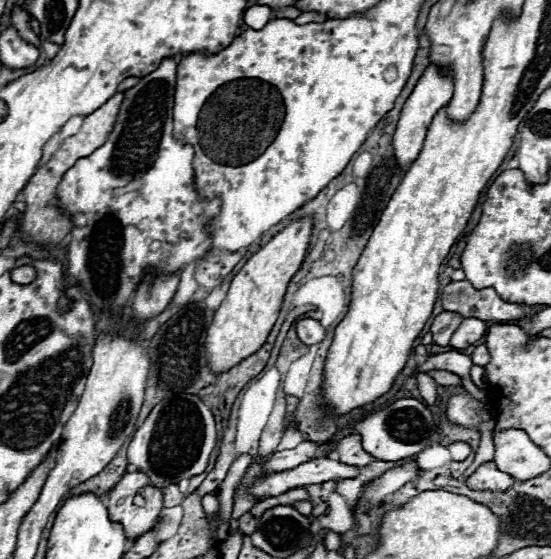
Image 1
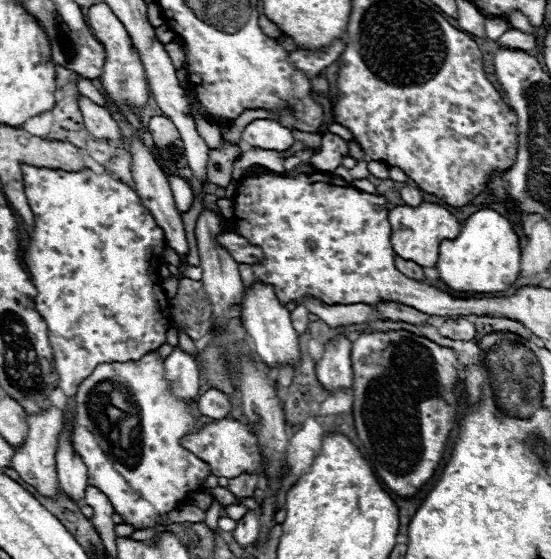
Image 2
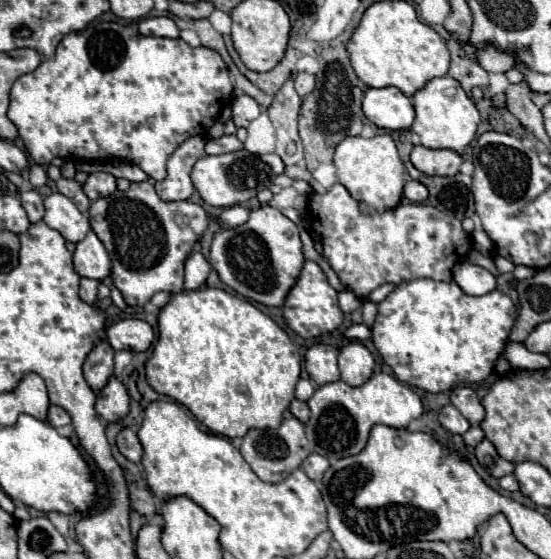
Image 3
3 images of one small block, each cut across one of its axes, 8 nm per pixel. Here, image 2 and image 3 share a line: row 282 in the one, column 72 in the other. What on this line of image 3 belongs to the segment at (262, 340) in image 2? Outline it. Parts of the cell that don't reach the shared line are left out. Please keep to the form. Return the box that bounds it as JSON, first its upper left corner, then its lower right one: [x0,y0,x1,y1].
[72,230,110,280]

